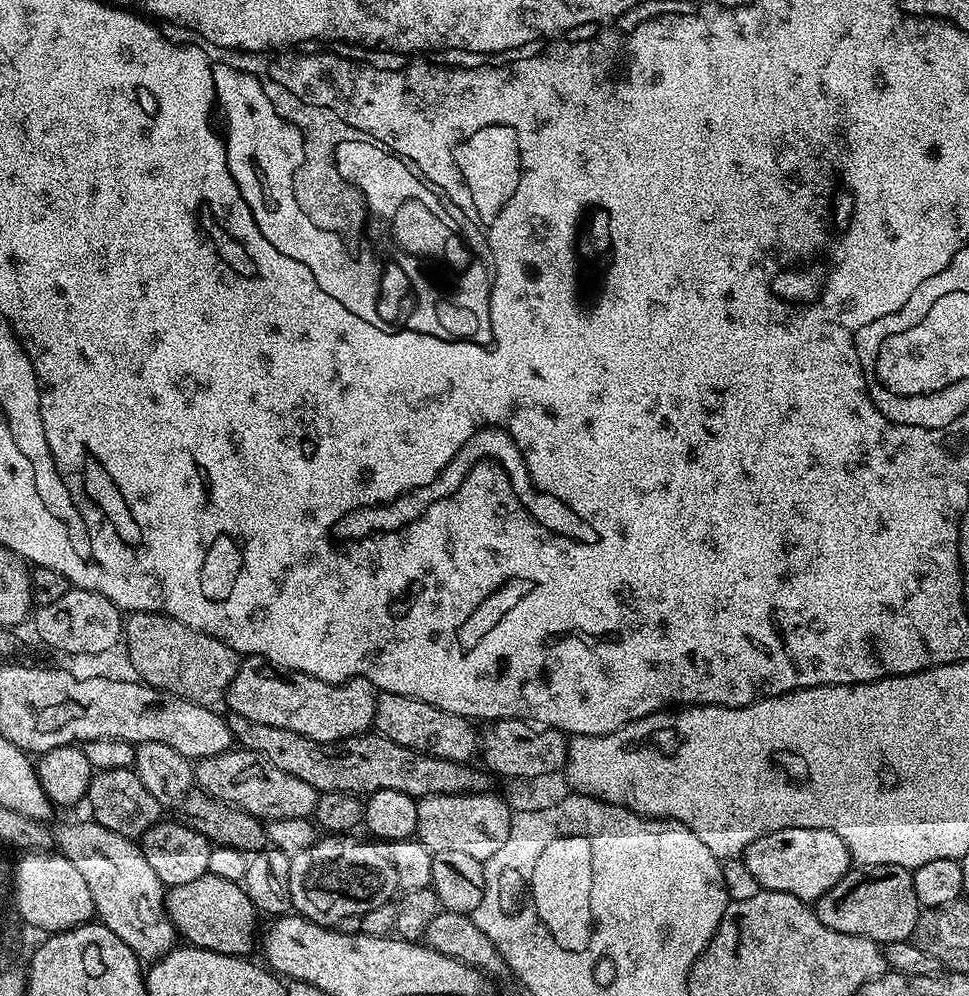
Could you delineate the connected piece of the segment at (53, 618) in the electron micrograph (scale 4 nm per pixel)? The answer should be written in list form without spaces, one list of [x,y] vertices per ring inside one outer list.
[[[69,587],[62,598],[50,602],[50,606],[35,609],[36,632],[44,644],[57,648],[60,652],[69,652],[72,656],[96,656],[99,652],[108,652],[122,640],[122,613],[119,608],[97,592]]]

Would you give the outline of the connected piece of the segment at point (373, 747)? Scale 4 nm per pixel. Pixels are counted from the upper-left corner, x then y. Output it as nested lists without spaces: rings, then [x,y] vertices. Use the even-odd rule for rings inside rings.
[[[235,714],[227,717],[232,739],[241,748],[249,748],[260,759],[310,782],[317,793],[351,792],[371,794],[378,790],[398,790],[413,798],[425,796],[461,796],[467,792],[488,792],[489,773],[475,772],[471,763],[459,764],[446,758],[434,758],[406,746],[398,746],[390,738],[369,730],[338,742],[314,742],[294,730],[282,730],[278,726],[252,724]]]

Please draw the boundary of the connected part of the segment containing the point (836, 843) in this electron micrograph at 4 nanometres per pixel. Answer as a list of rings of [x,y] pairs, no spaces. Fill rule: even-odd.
[[[817,828],[774,830],[762,838],[754,838],[754,842],[746,846],[742,859],[746,870],[758,878],[763,891],[794,894],[794,898],[805,902],[822,898],[822,894],[838,883],[854,864],[847,846],[834,830]]]

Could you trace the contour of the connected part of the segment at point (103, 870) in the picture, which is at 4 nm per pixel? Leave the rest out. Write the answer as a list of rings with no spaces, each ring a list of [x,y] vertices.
[[[87,823],[64,824],[55,829],[54,844],[59,855],[74,862],[82,878],[86,878],[99,923],[118,934],[118,938],[122,938],[141,961],[160,960],[172,951],[178,940],[176,927],[170,922],[164,905],[166,886],[158,874],[154,874],[150,862],[146,862],[135,839],[114,834],[114,830],[106,830],[101,824]]]

